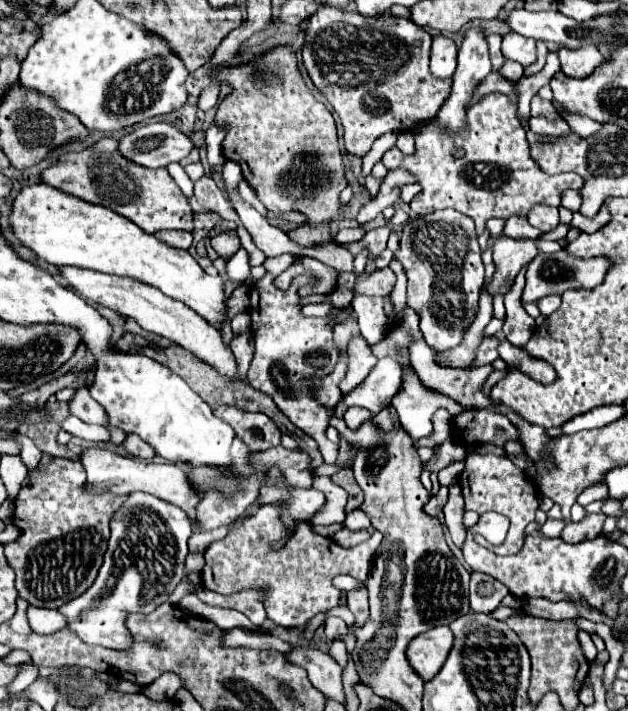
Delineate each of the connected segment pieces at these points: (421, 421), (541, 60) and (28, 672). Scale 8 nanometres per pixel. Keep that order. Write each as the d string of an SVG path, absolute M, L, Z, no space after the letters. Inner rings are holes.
M403 360L403 368L405 368L403 392L395 396L391 404L395 406L401 426L405 432L409 432L409 436L421 438L432 434L431 418L437 408L446 408L452 418L463 411L462 406L448 396L427 392L417 374L413 374L409 360Z
M543 41L536 42L536 52L537 52L537 60L533 66L527 66L525 68L525 74L535 74L535 72L539 72L543 66L546 64L546 57L548 54L548 48L546 43Z
M23 662L23 664L19 664L17 668L19 668L19 672L17 672L15 680L13 680L11 686L9 686L9 692L11 692L11 694L23 692L23 690L25 690L31 682L35 682L37 676L39 676L39 668L37 668L33 662Z

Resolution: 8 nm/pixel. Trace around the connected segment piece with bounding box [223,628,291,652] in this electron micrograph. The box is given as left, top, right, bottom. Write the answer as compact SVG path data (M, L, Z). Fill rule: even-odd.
M239 628L225 630L223 646L245 646L245 648L275 648L279 652L287 652L291 648L289 642L283 642L275 636L251 636Z

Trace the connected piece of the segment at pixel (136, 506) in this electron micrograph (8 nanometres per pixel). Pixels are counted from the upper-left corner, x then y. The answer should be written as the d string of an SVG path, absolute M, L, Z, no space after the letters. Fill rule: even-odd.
M129 494L129 500L111 520L109 548L93 586L85 594L57 608L57 612L67 618L65 628L73 630L81 640L85 640L85 644L127 650L133 644L125 626L127 614L149 614L169 600L171 592L183 578L185 556L189 554L187 540L191 532L193 528L189 518L185 518L185 512L177 510L171 502L153 498L153 494ZM137 568L145 568L145 578Z

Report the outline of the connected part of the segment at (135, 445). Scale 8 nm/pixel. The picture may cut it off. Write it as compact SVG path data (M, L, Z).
M127 434L127 438L123 440L123 448L135 458L145 458L147 460L147 458L155 456L155 450L145 440L141 440L137 434Z

